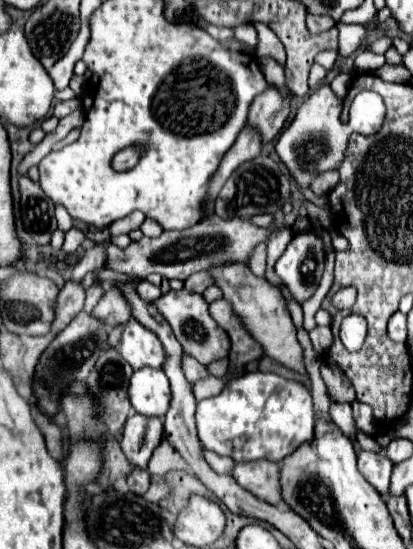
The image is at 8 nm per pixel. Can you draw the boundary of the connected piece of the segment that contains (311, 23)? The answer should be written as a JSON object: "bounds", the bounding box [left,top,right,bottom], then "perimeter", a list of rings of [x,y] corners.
{"bounds":[306,16,336,34],"perimeter":[[[308,16],[306,24],[308,24],[310,34],[320,34],[320,32],[326,32],[326,30],[336,26],[336,22],[328,16]]]}

